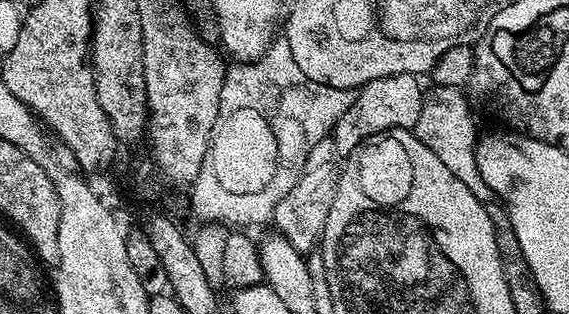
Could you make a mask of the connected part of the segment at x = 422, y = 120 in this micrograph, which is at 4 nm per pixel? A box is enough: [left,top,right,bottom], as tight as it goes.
[414,84,493,202]

